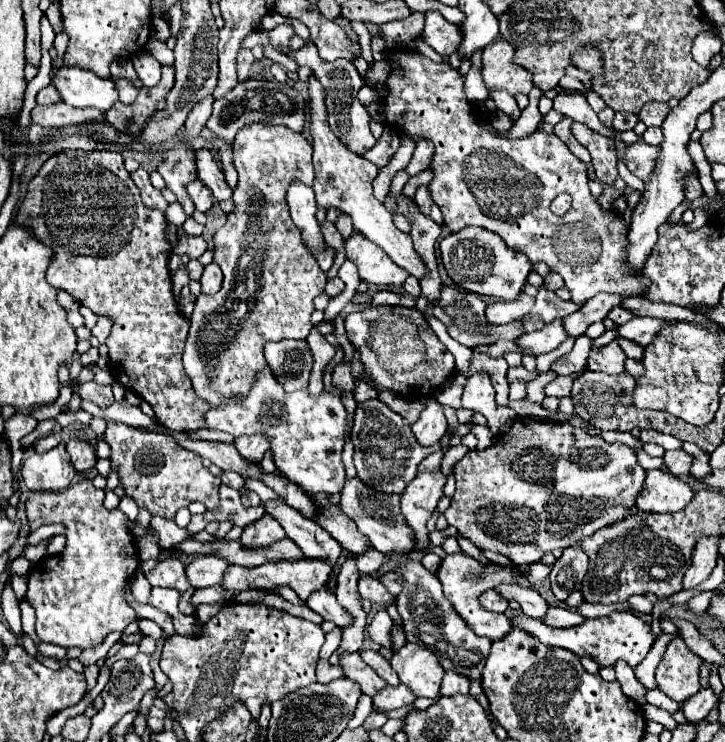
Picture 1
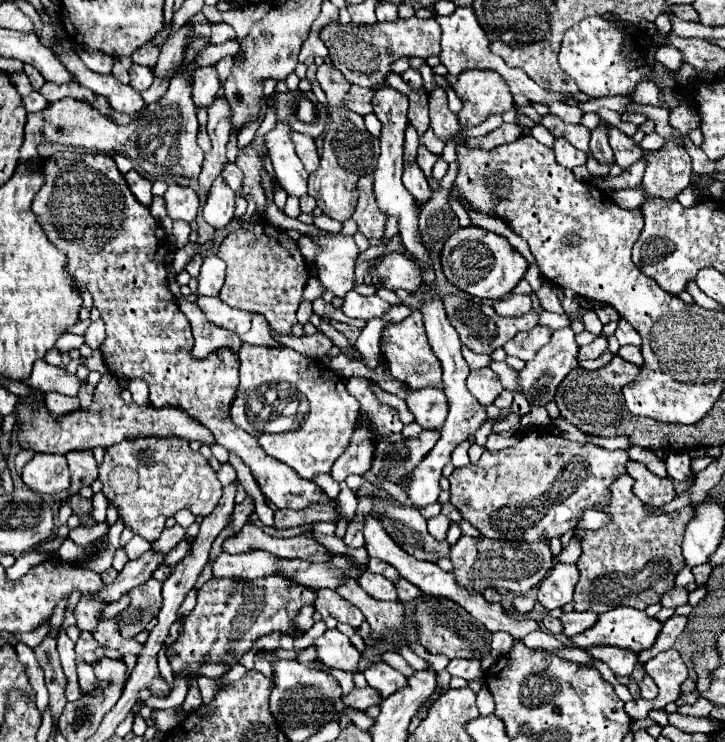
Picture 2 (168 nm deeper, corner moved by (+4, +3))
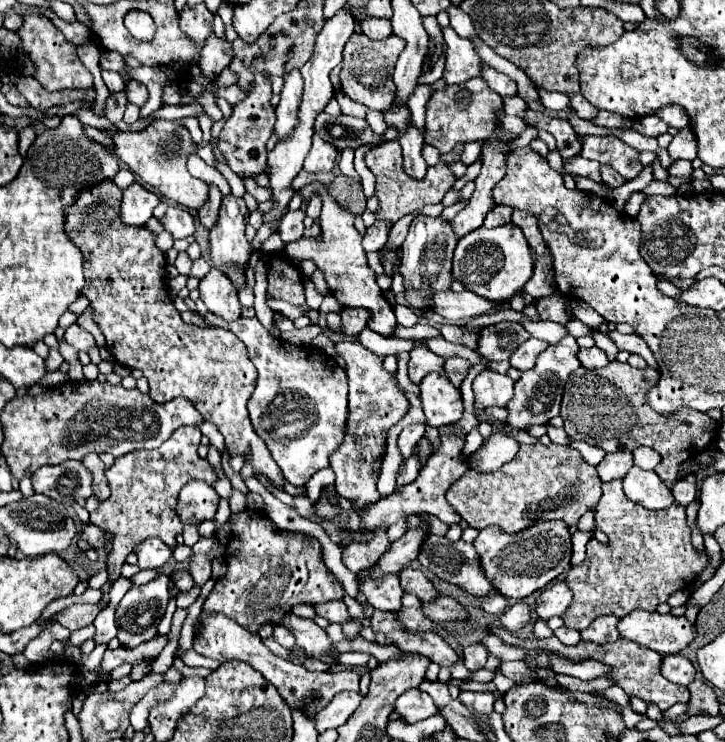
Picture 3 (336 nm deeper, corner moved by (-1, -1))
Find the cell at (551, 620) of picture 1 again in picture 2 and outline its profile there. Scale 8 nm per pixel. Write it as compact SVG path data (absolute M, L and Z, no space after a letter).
M562 613L560 615L560 621L564 623L564 635L566 637L572 637L572 635L578 635L582 631L586 631L588 627L592 627L592 623L596 623L598 615L594 613Z

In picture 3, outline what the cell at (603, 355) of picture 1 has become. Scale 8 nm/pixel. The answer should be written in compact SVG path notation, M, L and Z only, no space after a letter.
M599 347L579 349L577 359L579 359L579 363L583 363L583 367L587 367L587 369L599 369L599 367L605 367L605 365L609 363L605 351L599 349Z

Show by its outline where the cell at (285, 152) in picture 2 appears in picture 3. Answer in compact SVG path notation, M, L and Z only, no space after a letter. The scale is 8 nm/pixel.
M293 69L289 75L285 75L285 85L281 89L281 101L275 109L277 113L277 123L275 123L275 133L279 139L287 137L295 123L297 123L297 111L301 103L301 93L303 93L303 79L301 71Z

